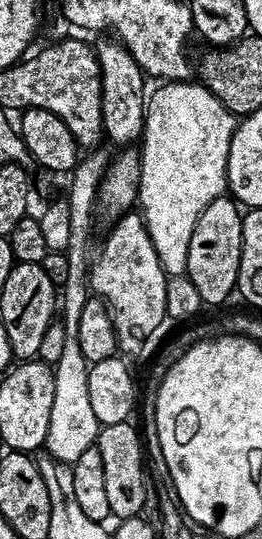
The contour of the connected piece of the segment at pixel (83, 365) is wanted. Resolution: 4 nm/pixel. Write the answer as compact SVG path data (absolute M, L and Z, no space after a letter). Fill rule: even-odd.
M95 146L89 150L84 158L81 158L77 167L71 170L70 187L66 200L69 203L69 219L71 231L68 239L68 247L64 254L66 260L66 275L64 287L60 289L60 311L64 313L62 326L64 327L63 354L54 363L52 408L49 416L49 433L46 436L45 450L47 454L58 461L73 464L80 457L81 452L93 448L97 442L101 424L94 415L88 392L89 362L84 359L80 349L77 328L80 323L80 314L84 309L84 303L90 296L89 288L89 262L88 239L92 231L92 219L96 214L96 204L99 184L106 173L106 169L112 160L112 152L109 146Z

